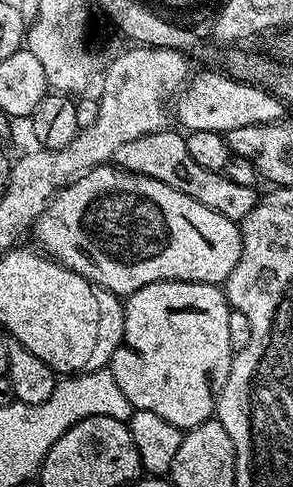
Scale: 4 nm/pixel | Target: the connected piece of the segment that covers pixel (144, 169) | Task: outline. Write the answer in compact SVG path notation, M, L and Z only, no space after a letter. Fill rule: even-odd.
M167 128L160 132L152 132L148 136L140 136L136 140L128 140L128 144L123 144L116 151L113 161L123 170L152 176L154 180L160 180L192 196L192 200L200 200L204 208L212 208L212 212L220 212L220 216L228 216L228 220L241 223L257 204L259 191L244 188L244 184L236 184L235 181L228 180L226 173L221 170L204 168L203 165L196 164L196 160L192 160L192 155L188 152L185 137L177 129L174 129L175 131L173 129Z

